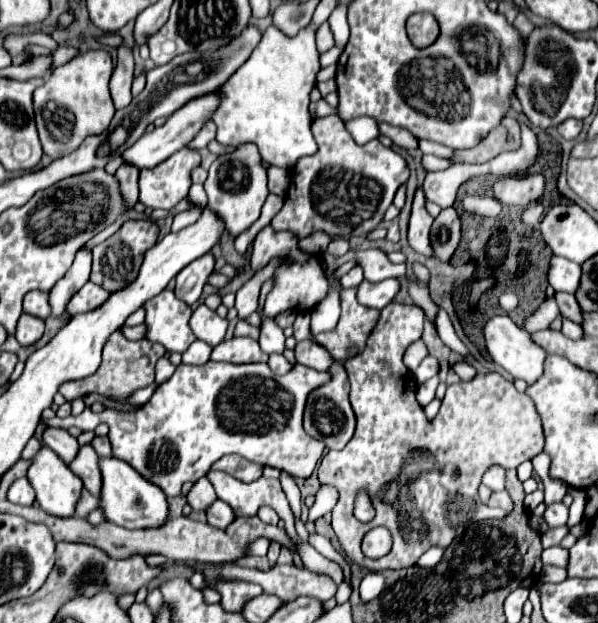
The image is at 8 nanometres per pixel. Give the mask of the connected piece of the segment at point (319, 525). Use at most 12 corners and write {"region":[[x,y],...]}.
{"region":[[330,513],[318,518],[314,526],[318,534],[334,538],[330,526]]}

